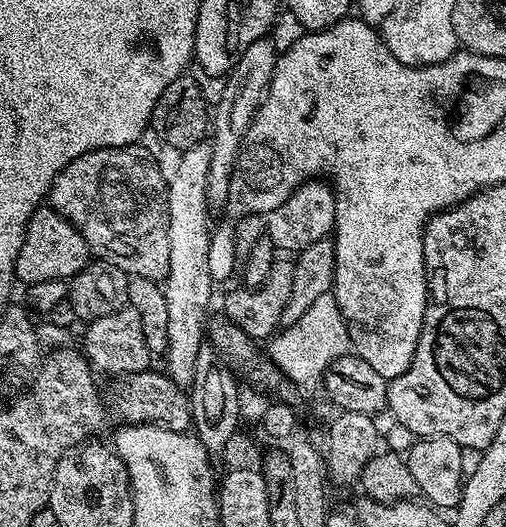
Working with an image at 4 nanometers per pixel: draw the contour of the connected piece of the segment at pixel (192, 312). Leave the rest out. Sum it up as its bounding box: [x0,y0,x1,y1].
[164,144,212,387]

